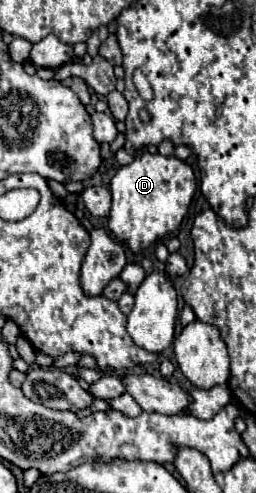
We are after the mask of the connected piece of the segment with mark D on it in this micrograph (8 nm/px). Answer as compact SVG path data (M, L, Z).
M144 153L130 165L116 169L112 177L112 211L108 215L108 229L116 239L124 241L132 253L140 253L182 223L194 191L196 177L190 165L176 157Z

